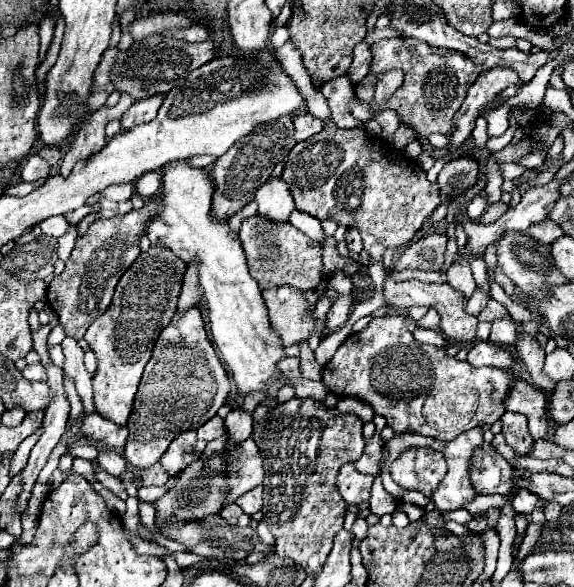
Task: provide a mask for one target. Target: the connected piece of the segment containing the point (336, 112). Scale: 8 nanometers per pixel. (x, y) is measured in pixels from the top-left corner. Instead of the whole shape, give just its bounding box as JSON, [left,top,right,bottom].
[321,75,363,129]

